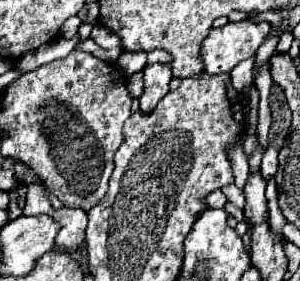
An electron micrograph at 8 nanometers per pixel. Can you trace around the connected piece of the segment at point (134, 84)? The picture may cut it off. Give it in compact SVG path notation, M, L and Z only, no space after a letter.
M139 70L139 72L135 72L133 76L129 76L127 86L129 86L129 94L131 94L133 98L139 98L139 94L143 92L143 72Z

